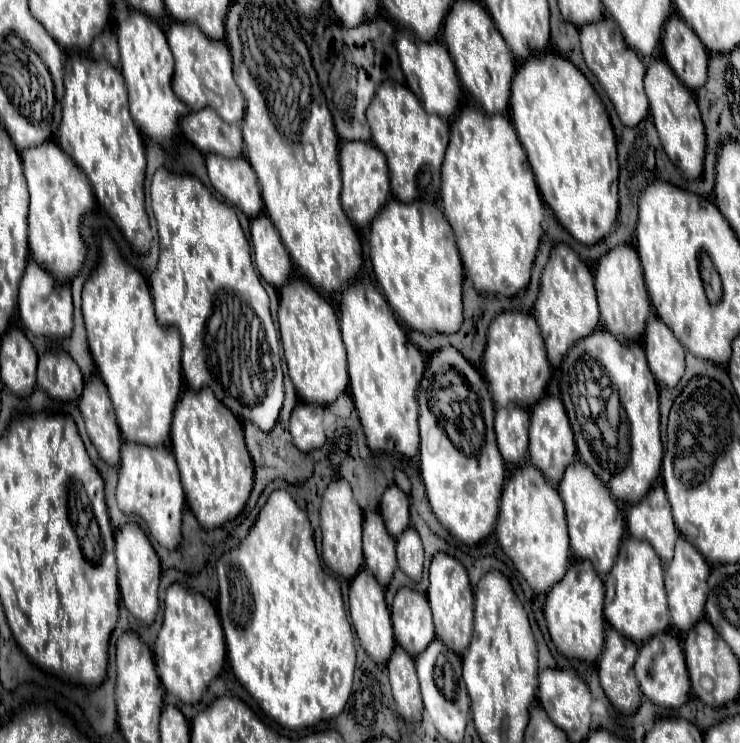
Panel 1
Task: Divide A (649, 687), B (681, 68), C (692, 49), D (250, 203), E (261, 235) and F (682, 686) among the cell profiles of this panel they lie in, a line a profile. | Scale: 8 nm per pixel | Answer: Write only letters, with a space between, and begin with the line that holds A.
A F
B C
D
E

